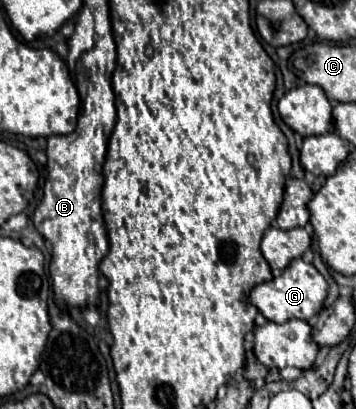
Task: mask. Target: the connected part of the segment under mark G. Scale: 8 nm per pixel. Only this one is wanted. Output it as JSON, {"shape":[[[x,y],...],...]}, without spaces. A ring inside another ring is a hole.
{"shape":[[[297,258],[297,260],[293,260],[289,264],[289,268],[281,276],[273,278],[273,280],[269,280],[265,284],[255,286],[251,290],[251,294],[249,294],[249,302],[253,306],[257,306],[259,312],[267,320],[277,322],[277,324],[283,324],[283,322],[293,320],[293,318],[311,320],[313,316],[317,316],[321,312],[321,308],[323,308],[323,302],[327,298],[327,292],[329,292],[329,284],[321,276],[321,272],[313,264],[307,264],[301,258]]]}

